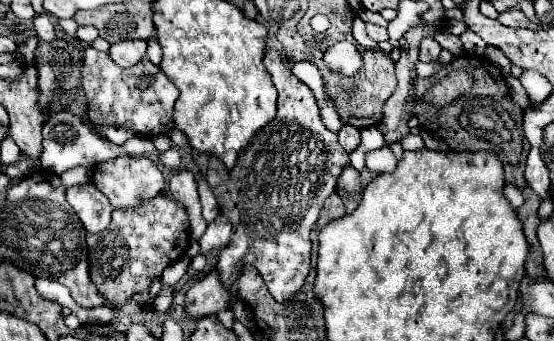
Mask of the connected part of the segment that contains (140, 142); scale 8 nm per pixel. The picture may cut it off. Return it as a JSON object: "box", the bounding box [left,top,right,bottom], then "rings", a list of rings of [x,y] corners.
{"box":[41,109,181,173],"rings":[[[63,109],[53,113],[45,125],[43,125],[43,153],[41,153],[41,165],[43,169],[51,171],[51,173],[63,173],[71,167],[83,165],[83,167],[95,167],[101,161],[107,161],[111,157],[119,157],[119,155],[150,155],[155,154],[163,166],[171,171],[181,169],[181,155],[176,149],[169,149],[165,152],[158,151],[150,138],[135,136],[129,139],[123,145],[113,145],[111,141],[103,139],[99,133],[93,133],[77,115],[73,115],[71,111]]]}

